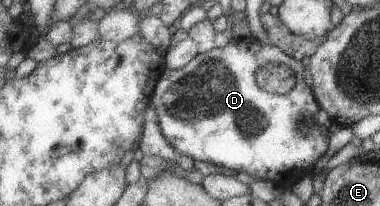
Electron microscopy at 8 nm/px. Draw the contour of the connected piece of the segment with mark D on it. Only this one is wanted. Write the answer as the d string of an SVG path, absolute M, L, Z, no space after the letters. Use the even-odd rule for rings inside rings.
M255 37L231 39L224 47L202 48L180 69L164 68L150 104L162 137L179 155L234 172L244 171L256 180L272 181L274 186L288 190L303 176L311 175L314 162L324 154L328 143L316 121L308 133L300 133L300 125L306 117L312 117L320 110L311 89L304 83L305 74L306 68L300 60L286 55L276 46L260 43ZM266 63L286 65L294 71L295 84L288 93L270 94L256 85L254 73Z

